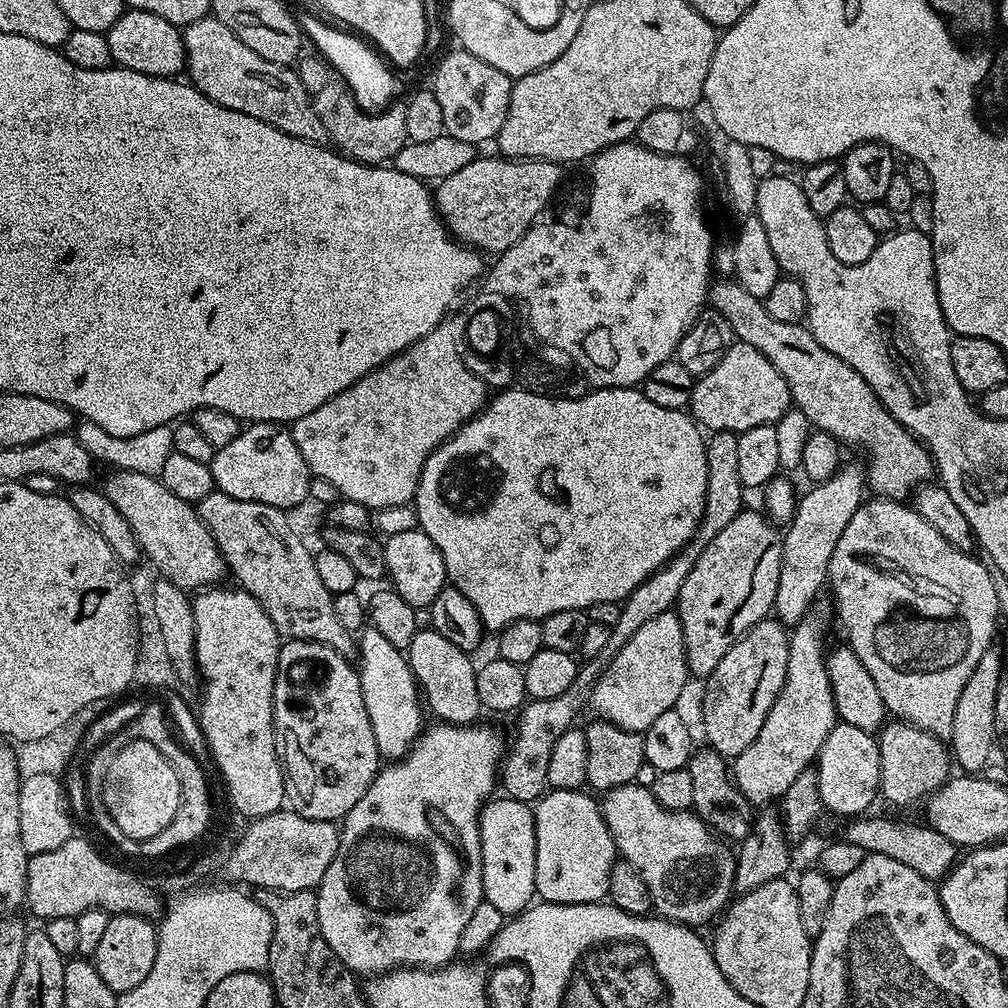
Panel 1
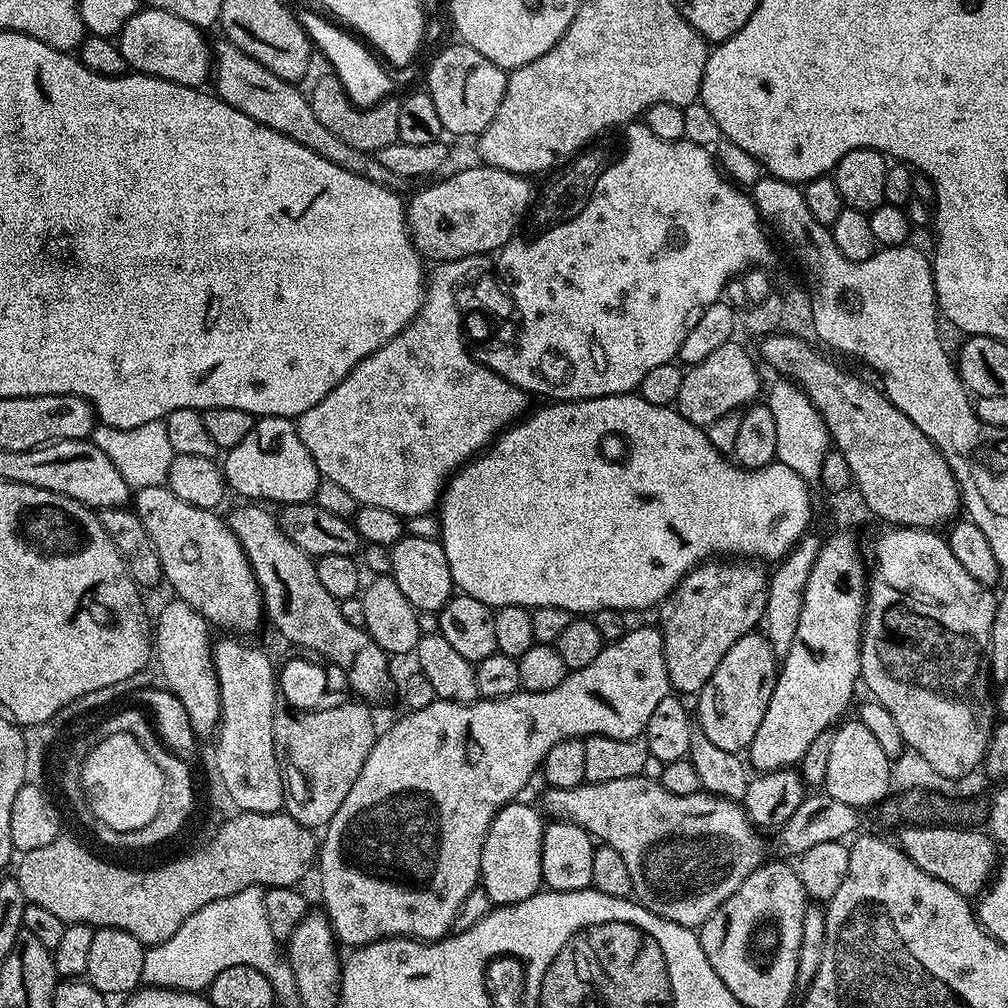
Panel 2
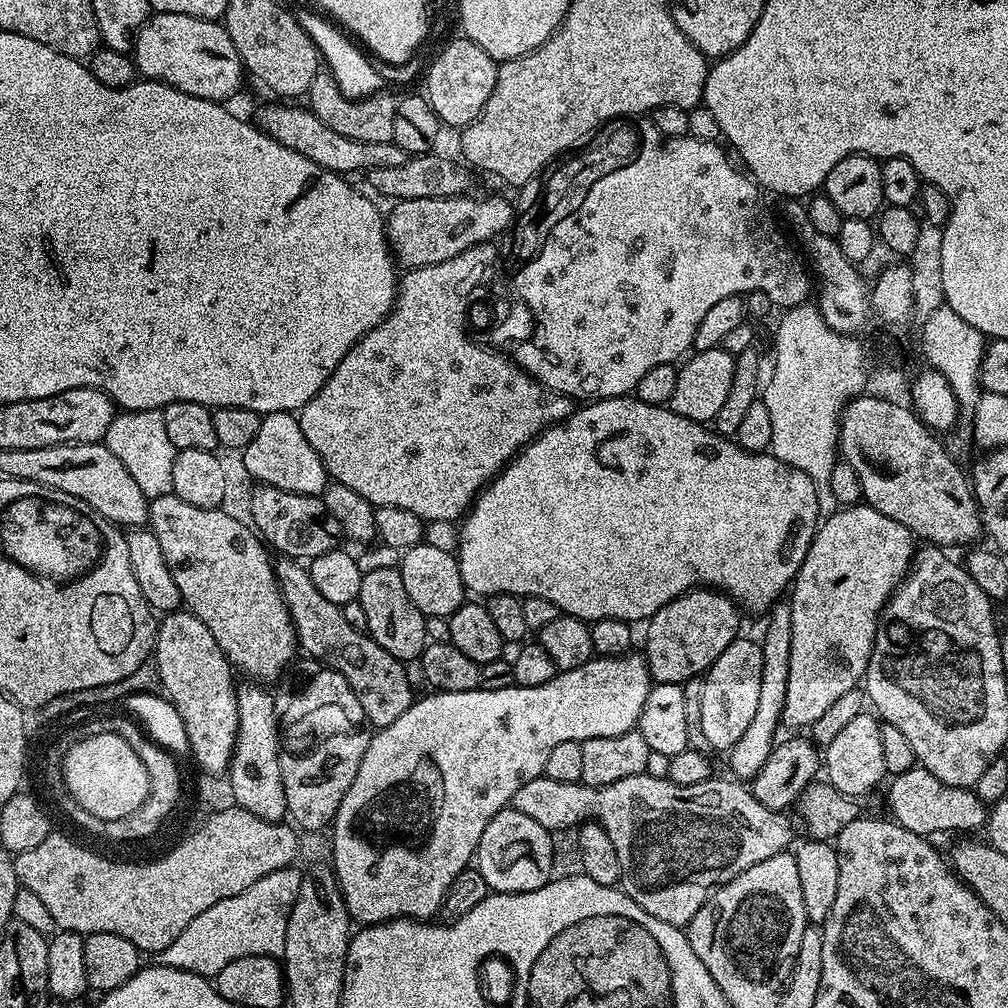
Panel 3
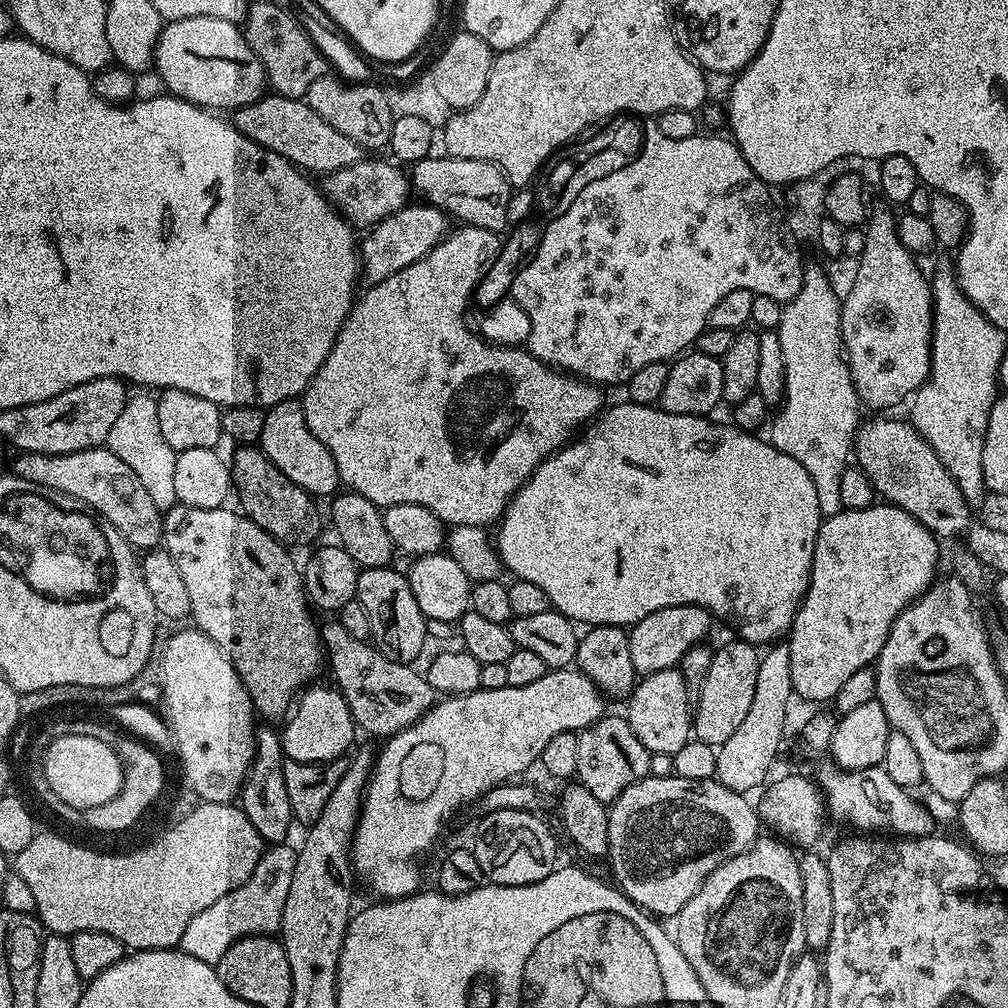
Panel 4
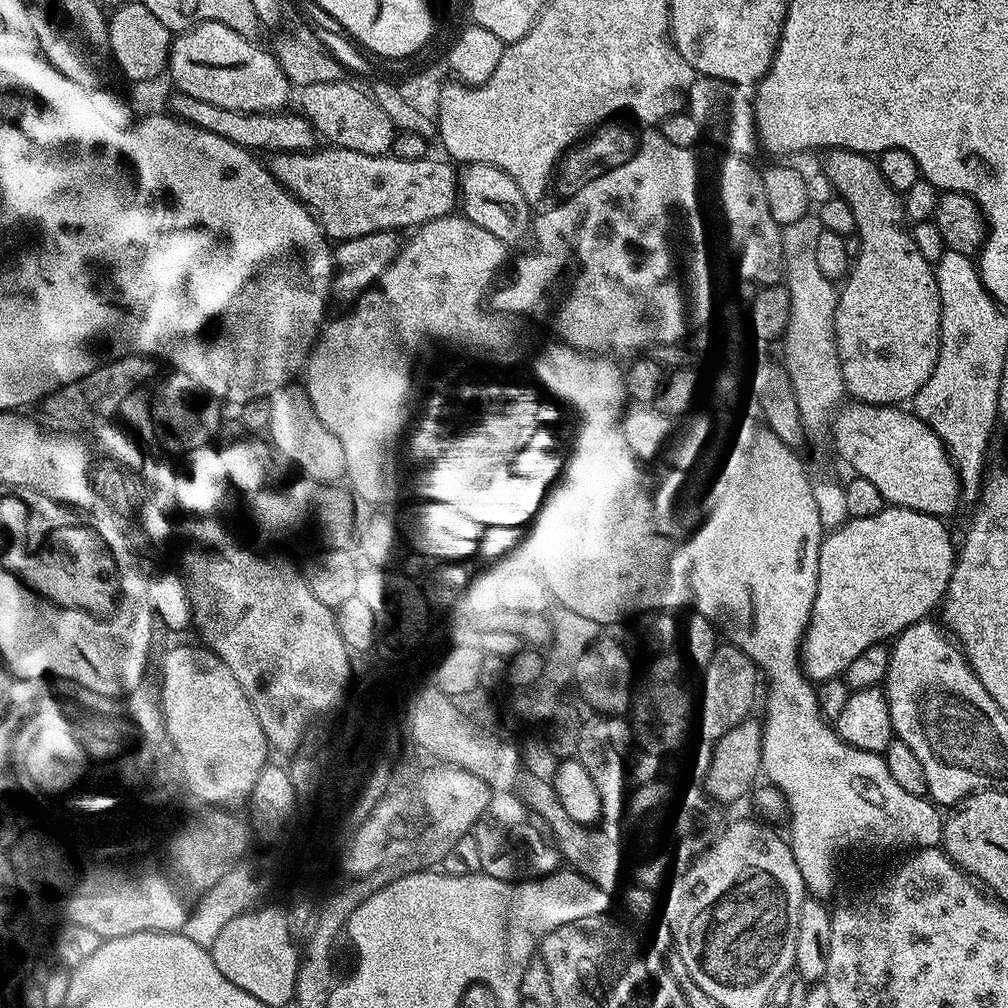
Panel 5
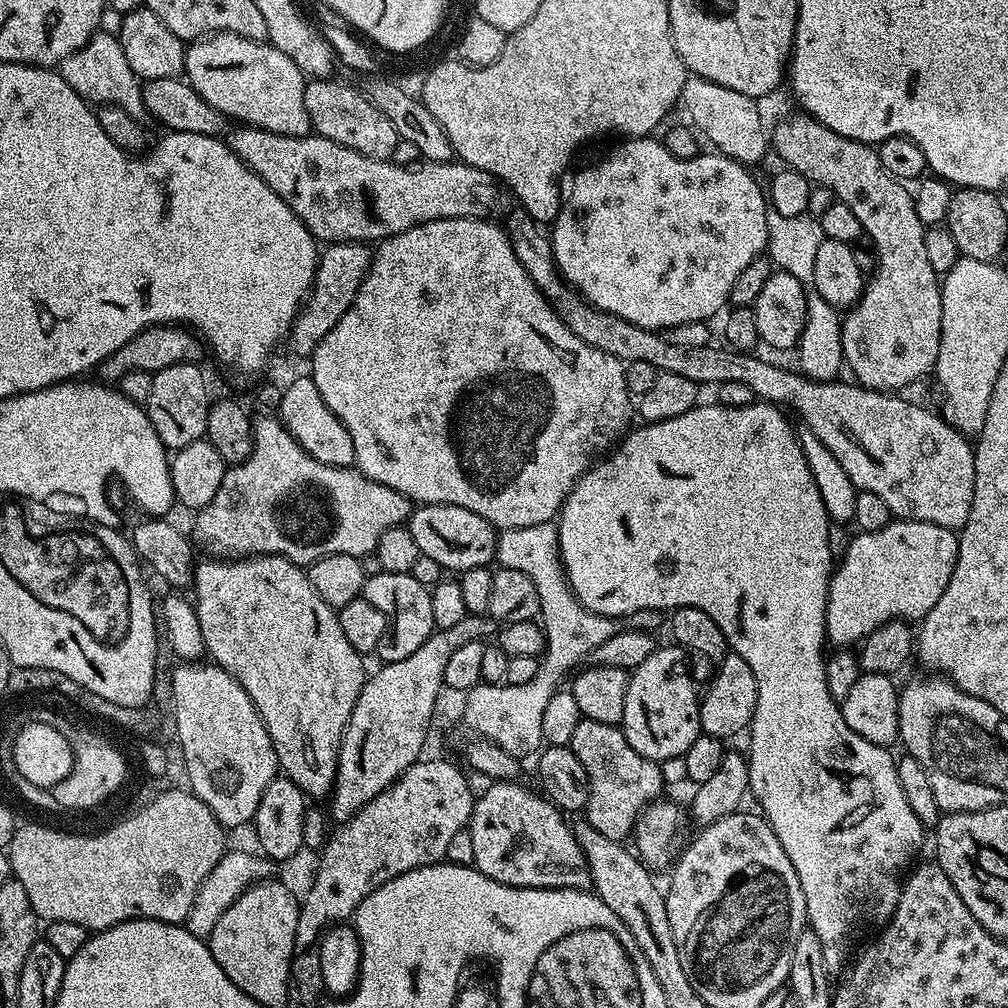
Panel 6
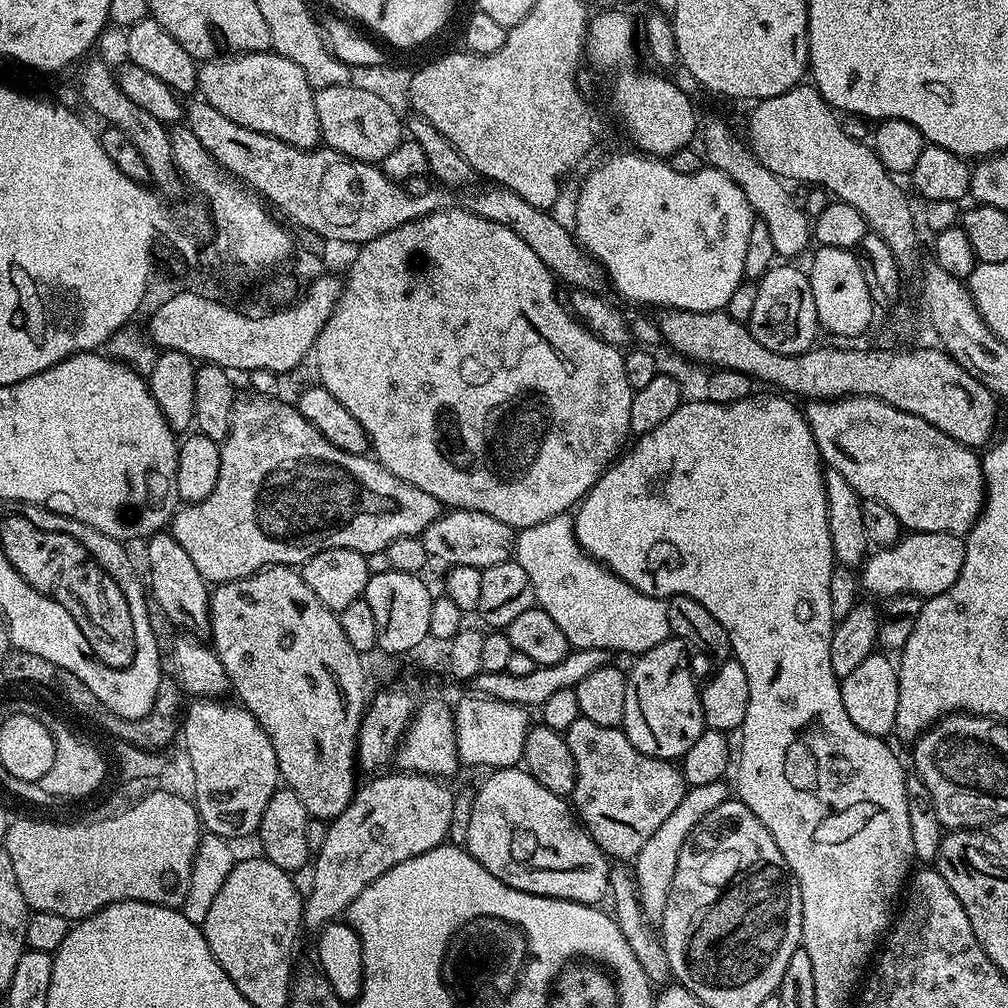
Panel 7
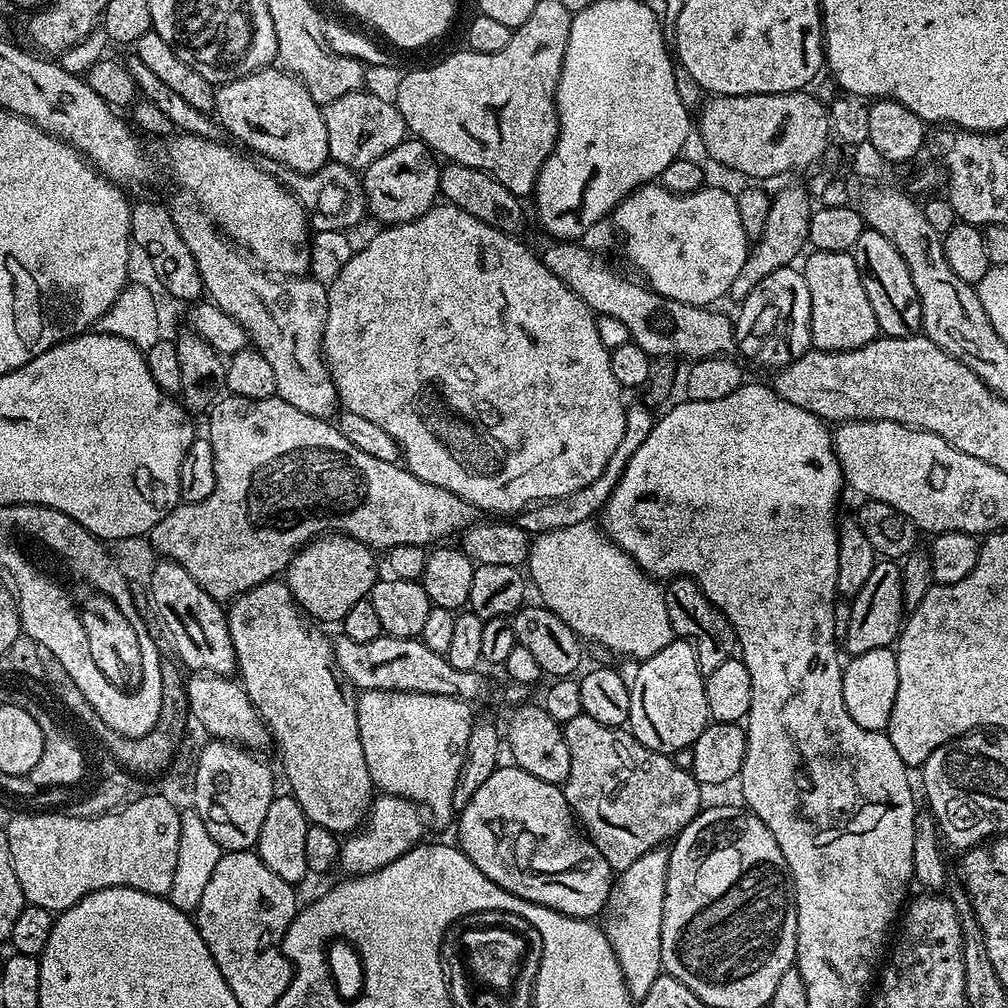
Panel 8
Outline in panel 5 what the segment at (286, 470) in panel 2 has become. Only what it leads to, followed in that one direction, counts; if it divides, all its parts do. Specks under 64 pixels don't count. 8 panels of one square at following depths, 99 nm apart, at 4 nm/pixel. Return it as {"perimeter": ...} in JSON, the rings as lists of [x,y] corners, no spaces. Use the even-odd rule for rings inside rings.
{"perimeter":[[[299,383],[287,384],[279,388],[270,398],[270,422],[267,439],[274,449],[275,455],[289,460],[297,468],[301,477],[317,480],[319,484],[336,484],[346,477],[346,453],[338,443],[338,438],[322,426],[322,418],[314,414],[314,406],[310,406],[308,392]]]}

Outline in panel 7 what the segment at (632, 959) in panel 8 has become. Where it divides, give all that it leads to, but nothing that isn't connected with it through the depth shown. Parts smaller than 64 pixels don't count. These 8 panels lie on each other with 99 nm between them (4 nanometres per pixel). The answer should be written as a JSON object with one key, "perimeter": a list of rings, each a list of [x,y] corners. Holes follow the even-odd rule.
{"perimeter":[[[723,779],[715,780],[709,784],[698,784],[689,787],[684,793],[684,798],[678,810],[662,822],[642,846],[642,850],[634,858],[634,875],[636,877],[636,888],[640,892],[640,902],[644,905],[645,911],[650,914],[660,914],[668,902],[668,895],[674,882],[674,870],[678,866],[678,854],[682,854],[682,846],[686,838],[694,830],[694,826],[710,810],[714,810],[723,800],[729,799],[730,788],[724,785]]]}

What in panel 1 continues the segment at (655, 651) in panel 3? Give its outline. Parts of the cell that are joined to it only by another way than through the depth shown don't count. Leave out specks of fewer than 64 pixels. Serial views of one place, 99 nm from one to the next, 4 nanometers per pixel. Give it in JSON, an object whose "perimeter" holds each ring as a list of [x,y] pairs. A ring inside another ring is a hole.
{"perimeter":[[[740,511],[734,522],[730,522],[730,526],[721,530],[718,538],[714,538],[714,542],[702,550],[702,558],[698,558],[686,582],[682,582],[682,590],[676,599],[674,611],[682,622],[688,671],[693,677],[709,676],[714,666],[722,662],[726,650],[730,650],[730,646],[734,646],[734,642],[749,632],[759,620],[765,619],[773,611],[776,602],[778,578],[782,574],[784,537],[781,529],[776,529],[779,527],[763,511],[748,511]]]}

